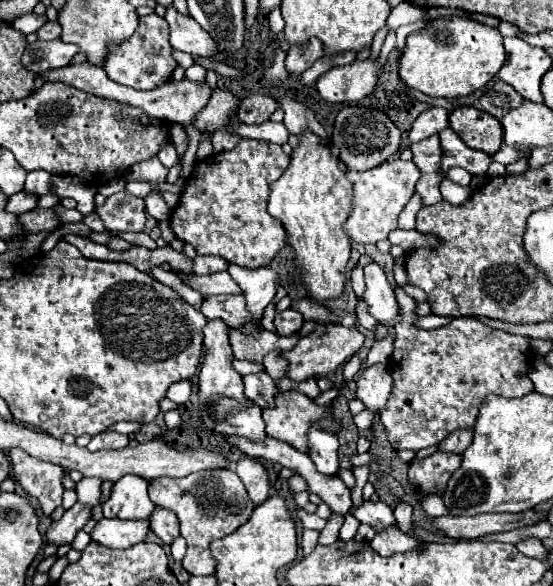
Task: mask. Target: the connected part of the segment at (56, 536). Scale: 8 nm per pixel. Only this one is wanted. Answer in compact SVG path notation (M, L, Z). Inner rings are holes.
M77 502L69 510L65 510L61 520L51 522L51 526L47 530L47 540L51 544L57 544L57 546L71 544L75 534L87 524L89 518L91 518L91 506Z

